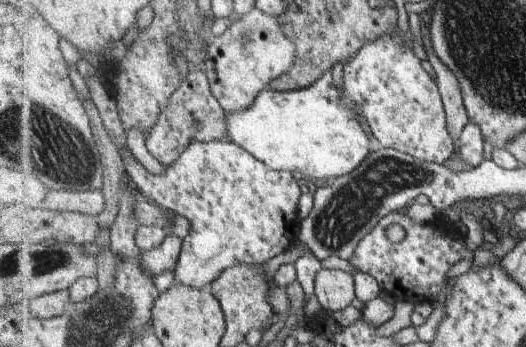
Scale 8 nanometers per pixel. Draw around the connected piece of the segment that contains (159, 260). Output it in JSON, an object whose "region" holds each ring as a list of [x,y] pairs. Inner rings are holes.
{"region":[[[170,231],[166,238],[155,248],[141,251],[141,265],[146,273],[157,276],[166,270],[176,270],[183,247],[183,240]]]}

